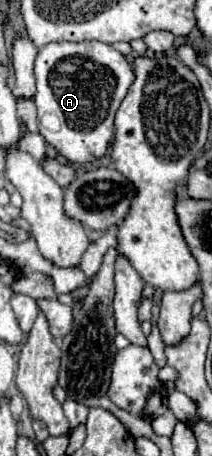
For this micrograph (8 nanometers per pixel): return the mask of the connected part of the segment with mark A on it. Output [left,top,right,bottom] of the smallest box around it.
[36,42,134,162]

